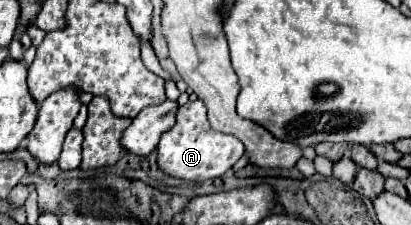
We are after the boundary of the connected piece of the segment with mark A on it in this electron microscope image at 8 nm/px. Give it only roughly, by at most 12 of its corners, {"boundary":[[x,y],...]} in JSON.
{"boundary":[[189,100],[155,152],[163,174],[219,178],[243,156],[213,130],[205,104]]}

